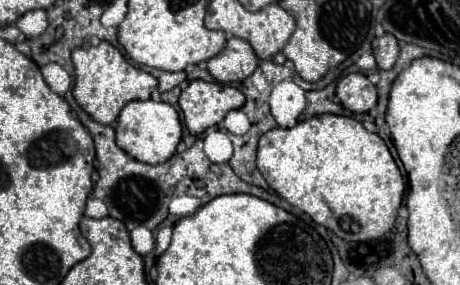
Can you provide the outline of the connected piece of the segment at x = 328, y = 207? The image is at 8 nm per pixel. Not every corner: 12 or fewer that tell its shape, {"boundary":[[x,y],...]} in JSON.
{"boundary":[[313,116],[259,140],[281,198],[347,242],[406,192],[387,144]]}

